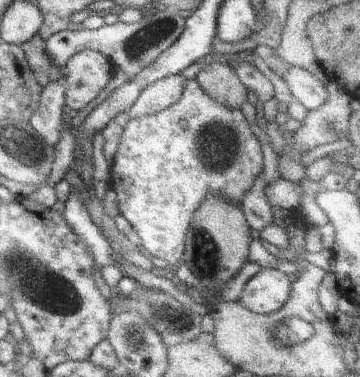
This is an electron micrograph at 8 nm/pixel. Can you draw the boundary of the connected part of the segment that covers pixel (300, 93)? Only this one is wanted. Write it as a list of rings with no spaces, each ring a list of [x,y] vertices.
[[[291,66],[288,72],[282,76],[286,86],[288,86],[292,99],[300,102],[307,110],[316,110],[322,106],[322,102],[326,102],[326,90],[324,92],[316,92],[322,88],[322,84],[318,78],[310,74],[308,70],[300,68],[300,66]]]

